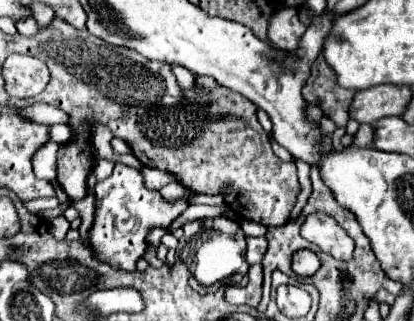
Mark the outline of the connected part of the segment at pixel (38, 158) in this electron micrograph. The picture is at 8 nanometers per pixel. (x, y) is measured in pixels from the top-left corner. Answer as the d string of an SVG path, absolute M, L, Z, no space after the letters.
M49 141L35 152L32 165L38 178L44 178L44 180L56 178L57 156L60 147L60 144Z

